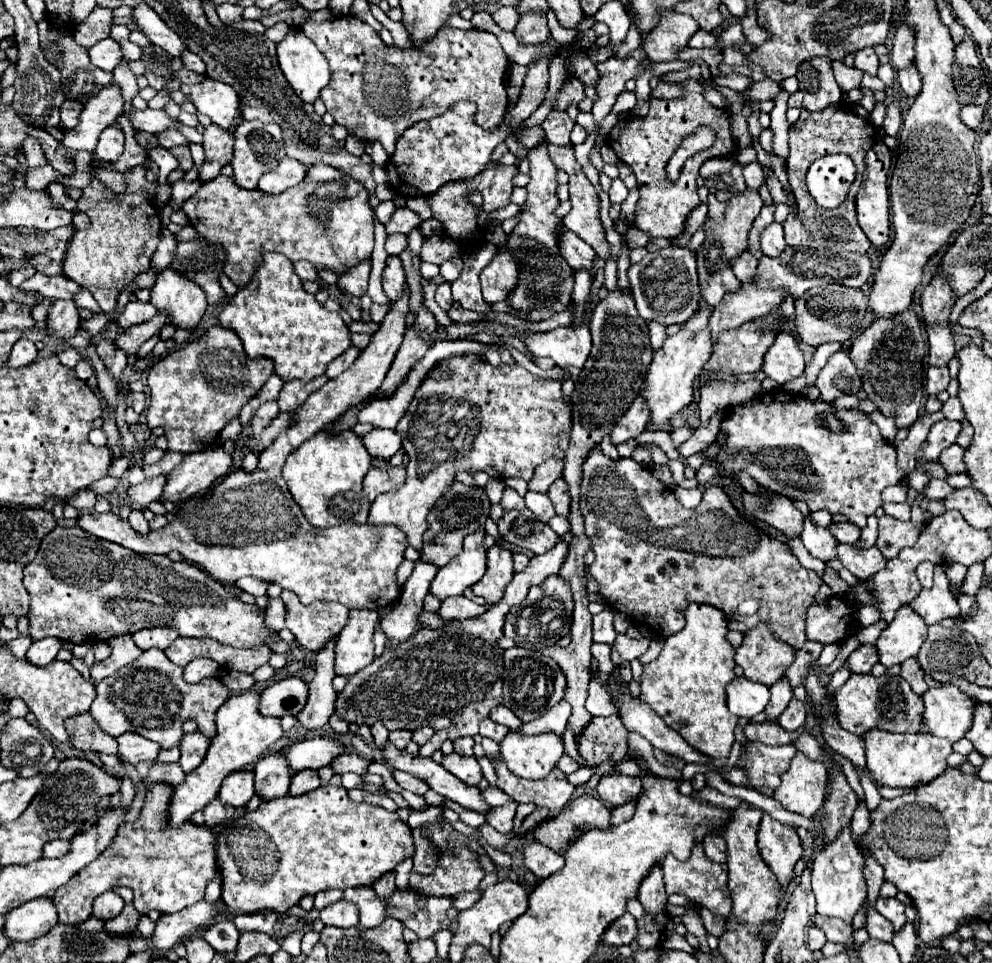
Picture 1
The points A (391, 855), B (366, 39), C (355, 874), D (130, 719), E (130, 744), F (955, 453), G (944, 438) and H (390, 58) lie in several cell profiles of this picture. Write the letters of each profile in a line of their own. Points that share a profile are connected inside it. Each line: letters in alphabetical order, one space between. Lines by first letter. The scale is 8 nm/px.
A C
B H
D
E
F
G

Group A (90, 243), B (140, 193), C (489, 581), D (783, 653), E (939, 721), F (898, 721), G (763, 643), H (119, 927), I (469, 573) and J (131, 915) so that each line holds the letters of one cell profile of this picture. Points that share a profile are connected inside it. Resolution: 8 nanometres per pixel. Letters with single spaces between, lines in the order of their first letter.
A B
C
D G
E
F
H J
I

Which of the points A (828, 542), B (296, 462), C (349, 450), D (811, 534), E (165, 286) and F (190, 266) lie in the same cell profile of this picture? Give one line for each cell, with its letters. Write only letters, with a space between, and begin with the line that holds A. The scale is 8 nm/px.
A D
B C
E
F

